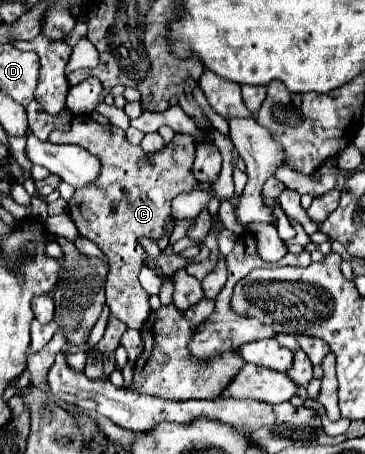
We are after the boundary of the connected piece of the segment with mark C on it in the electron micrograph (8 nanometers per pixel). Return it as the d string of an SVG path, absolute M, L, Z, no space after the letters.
M31 101L27 105L27 119L29 131L41 141L47 141L49 137L51 143L81 145L101 159L99 181L91 187L75 191L69 201L69 215L75 221L79 233L95 241L99 249L109 257L109 275L105 291L111 313L121 319L129 329L141 329L141 325L151 313L151 307L149 293L143 291L137 281L137 275L145 263L145 249L139 245L139 241L143 237L159 241L167 233L173 197L177 197L179 193L195 191L195 187L199 185L193 175L193 161L197 149L195 139L185 133L175 133L171 143L167 143L161 151L149 155L143 151L141 145L131 145L123 129L113 125L101 125L83 115L73 117L69 109L63 109L57 115L49 115L41 109L37 101Z

